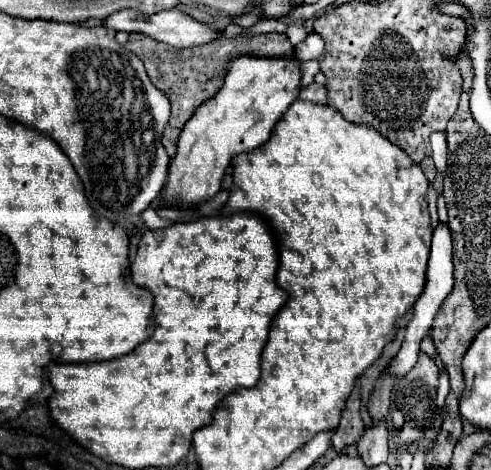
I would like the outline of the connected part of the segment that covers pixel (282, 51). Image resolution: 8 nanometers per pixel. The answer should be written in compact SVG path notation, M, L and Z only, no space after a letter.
M131 33L125 49L133 51L145 65L151 83L161 89L171 101L171 117L163 133L163 147L169 157L175 155L177 137L185 125L185 121L193 115L193 111L205 101L219 93L223 79L229 69L229 61L239 55L253 55L253 57L293 57L293 45L285 33L267 33L267 35L239 35L235 39L215 39L207 45L199 45L195 49L175 49L171 45L159 43L149 39L141 33Z

